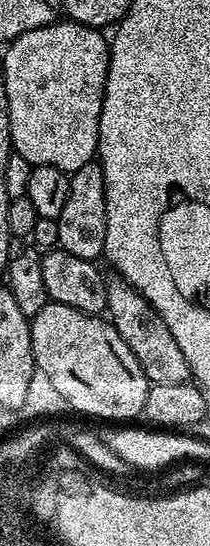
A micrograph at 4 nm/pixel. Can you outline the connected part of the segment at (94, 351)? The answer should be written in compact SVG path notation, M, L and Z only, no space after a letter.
M46 304L40 314L30 320L30 337L32 338L32 354L35 369L48 374L48 379L56 386L64 397L67 406L75 412L83 412L86 416L99 416L106 422L130 422L133 416L142 416L144 398L148 394L151 383L146 379L144 370L140 370L140 362L136 362L136 354L128 350L128 342L120 338L109 319L102 316L90 316L87 312L76 310L72 306Z

